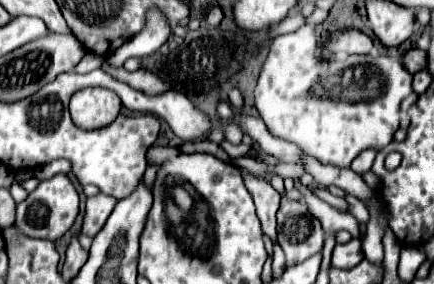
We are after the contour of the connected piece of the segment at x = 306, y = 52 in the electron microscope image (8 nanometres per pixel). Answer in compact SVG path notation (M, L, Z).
M303 25L297 31L279 35L271 41L255 87L255 109L271 135L295 143L303 153L319 159L323 165L349 167L361 151L379 151L393 141L393 135L399 129L399 105L413 91L413 75L407 73L401 61L395 61L387 55L361 55L361 65L373 69L375 85L379 85L379 91L373 99L331 101L327 97L315 97L311 89L317 79L331 75L327 65L325 73L319 73L319 59L313 55L315 43L317 39L311 25Z

